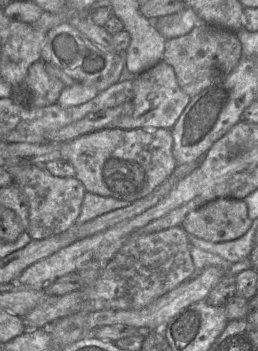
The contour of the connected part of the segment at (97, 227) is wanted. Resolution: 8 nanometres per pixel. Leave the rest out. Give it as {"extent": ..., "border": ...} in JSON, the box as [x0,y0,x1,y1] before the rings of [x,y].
{"extent":[73,162,199,239],"border":[[[191,162],[177,166],[168,179],[155,188],[149,195],[132,202],[126,207],[102,214],[80,225],[73,225],[73,234],[78,239],[84,239],[142,214],[162,200],[179,181],[189,175],[198,166],[199,162]]]}

